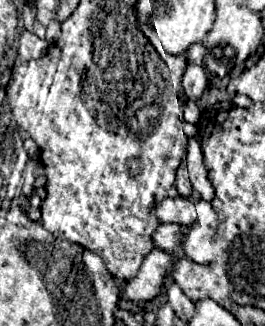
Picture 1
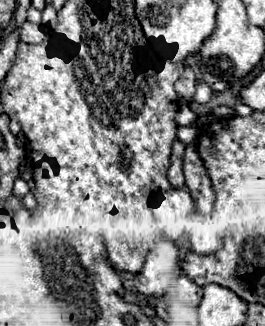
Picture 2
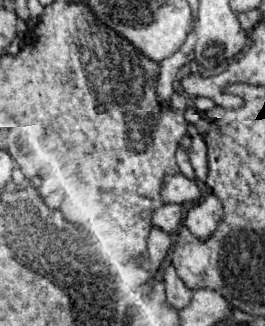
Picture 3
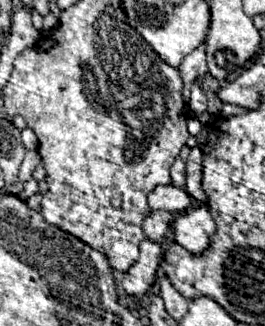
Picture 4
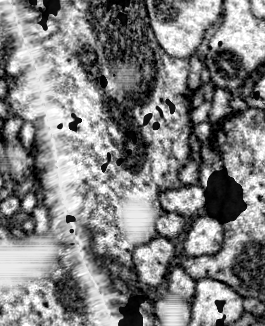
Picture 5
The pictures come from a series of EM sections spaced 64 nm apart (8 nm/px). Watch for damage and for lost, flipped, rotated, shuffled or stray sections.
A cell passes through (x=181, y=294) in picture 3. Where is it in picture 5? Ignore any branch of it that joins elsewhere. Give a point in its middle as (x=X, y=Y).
(x=181, y=286)

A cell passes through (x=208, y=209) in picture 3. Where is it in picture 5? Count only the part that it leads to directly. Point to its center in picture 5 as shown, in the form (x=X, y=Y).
(x=204, y=238)

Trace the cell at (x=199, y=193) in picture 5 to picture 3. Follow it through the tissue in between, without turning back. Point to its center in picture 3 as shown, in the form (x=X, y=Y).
(x=177, y=189)

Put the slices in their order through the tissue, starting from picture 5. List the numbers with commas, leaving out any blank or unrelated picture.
5, 2, 1, 4, 3

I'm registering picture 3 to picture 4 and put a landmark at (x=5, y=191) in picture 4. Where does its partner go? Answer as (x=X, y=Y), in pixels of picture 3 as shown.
(x=22, y=191)

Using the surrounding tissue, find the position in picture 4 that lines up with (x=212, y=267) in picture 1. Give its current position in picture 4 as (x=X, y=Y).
(x=208, y=260)

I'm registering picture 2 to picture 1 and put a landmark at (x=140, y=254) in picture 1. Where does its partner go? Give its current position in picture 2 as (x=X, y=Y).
(x=145, y=245)

